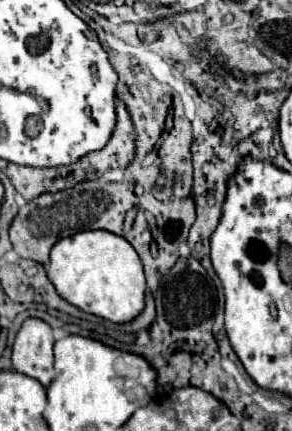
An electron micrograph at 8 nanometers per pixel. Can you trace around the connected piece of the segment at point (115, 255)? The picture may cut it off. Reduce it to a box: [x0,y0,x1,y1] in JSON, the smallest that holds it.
[46,230,146,324]

